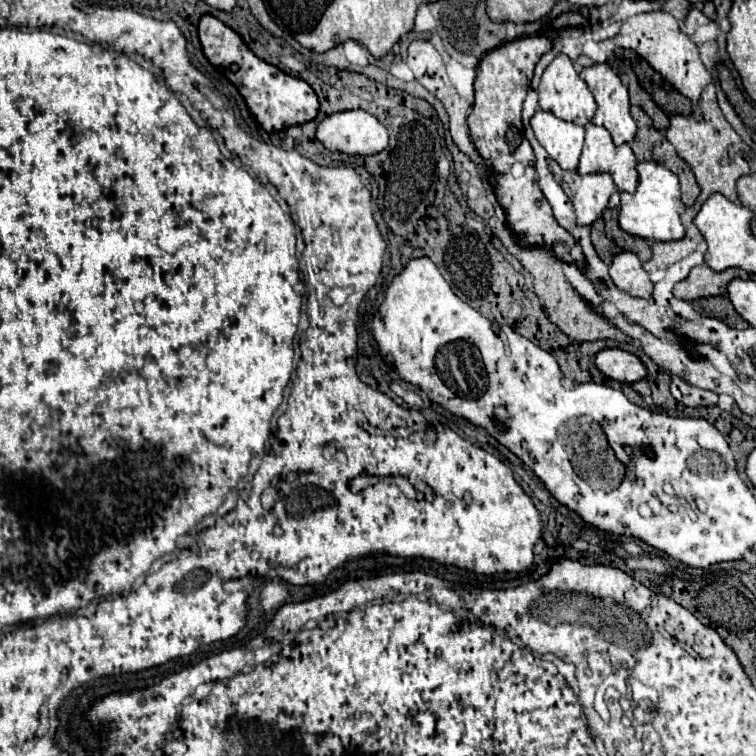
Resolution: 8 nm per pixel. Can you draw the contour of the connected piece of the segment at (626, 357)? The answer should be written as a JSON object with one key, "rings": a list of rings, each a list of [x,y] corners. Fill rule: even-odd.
{"rings":[[[618,348],[598,352],[596,366],[608,378],[618,380],[618,382],[626,382],[626,384],[644,380],[648,374],[646,366],[638,360],[638,356],[624,352],[624,350],[618,350]]]}

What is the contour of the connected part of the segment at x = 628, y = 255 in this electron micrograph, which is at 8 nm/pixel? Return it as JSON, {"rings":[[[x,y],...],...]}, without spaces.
{"rings":[[[620,252],[612,266],[610,266],[610,276],[614,284],[632,296],[638,298],[650,298],[654,284],[648,278],[648,272],[642,268],[642,262],[634,252]]]}

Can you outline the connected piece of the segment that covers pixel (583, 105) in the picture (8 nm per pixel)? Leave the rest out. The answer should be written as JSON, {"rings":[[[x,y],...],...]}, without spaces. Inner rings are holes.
{"rings":[[[558,54],[550,62],[550,66],[544,70],[538,94],[540,94],[540,108],[542,110],[552,112],[554,116],[558,116],[562,120],[570,120],[570,122],[580,124],[580,126],[586,126],[596,112],[596,100],[594,100],[588,84],[578,76],[572,60],[566,54]]]}

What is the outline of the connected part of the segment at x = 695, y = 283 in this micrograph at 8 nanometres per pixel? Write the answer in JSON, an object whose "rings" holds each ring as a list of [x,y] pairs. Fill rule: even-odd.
{"rings":[[[700,264],[694,266],[690,276],[682,282],[678,282],[674,286],[674,296],[680,300],[696,300],[696,298],[704,298],[704,296],[724,296],[726,294],[726,286],[734,280],[734,278],[750,278],[750,274],[746,270],[740,268],[728,268],[724,272],[714,272],[710,266]]]}

